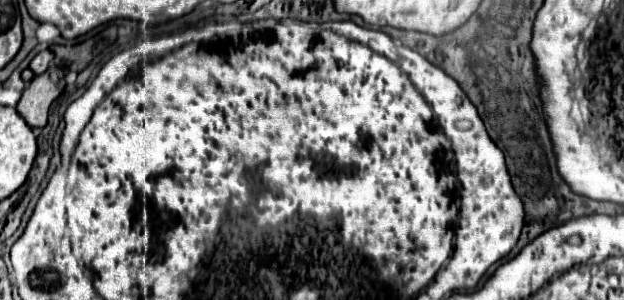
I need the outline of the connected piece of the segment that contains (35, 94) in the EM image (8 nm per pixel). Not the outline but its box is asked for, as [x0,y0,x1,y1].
[18,65,64,127]

